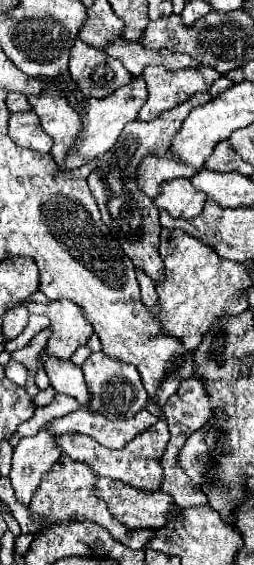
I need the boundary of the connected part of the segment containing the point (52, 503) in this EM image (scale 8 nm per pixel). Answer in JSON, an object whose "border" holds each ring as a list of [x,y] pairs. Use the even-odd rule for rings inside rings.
{"border":[[[62,455],[60,461],[56,461],[56,465],[52,465],[52,473],[48,473],[48,477],[44,477],[44,481],[40,481],[40,489],[36,489],[36,497],[32,497],[30,509],[38,517],[54,519],[54,523],[68,523],[68,521],[80,521],[80,519],[94,521],[102,527],[108,527],[110,535],[116,541],[124,543],[126,547],[144,549],[144,545],[150,539],[154,539],[154,533],[150,533],[150,531],[130,531],[118,519],[114,519],[110,515],[108,507],[104,505],[104,499],[100,499],[94,493],[94,481],[96,481],[96,473],[92,473],[90,465],[84,465],[82,461],[72,461],[70,457]]]}

